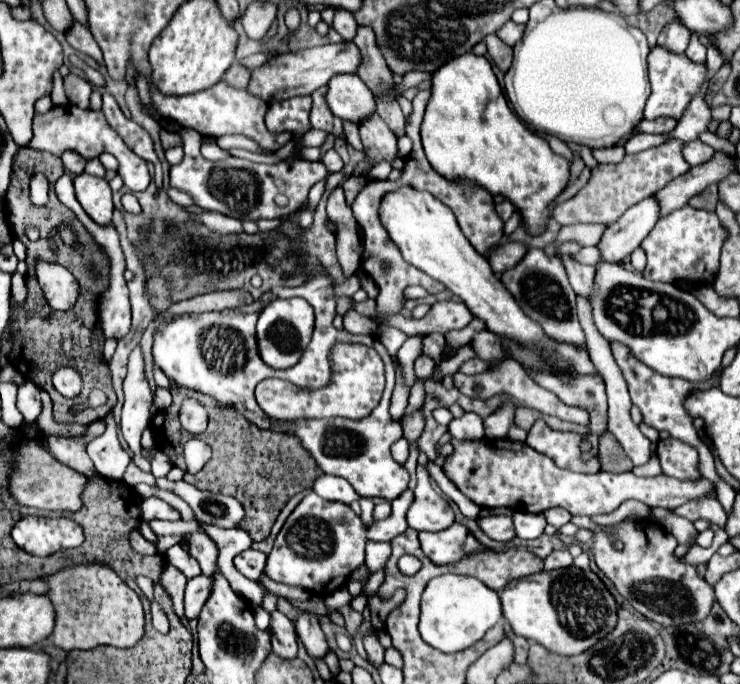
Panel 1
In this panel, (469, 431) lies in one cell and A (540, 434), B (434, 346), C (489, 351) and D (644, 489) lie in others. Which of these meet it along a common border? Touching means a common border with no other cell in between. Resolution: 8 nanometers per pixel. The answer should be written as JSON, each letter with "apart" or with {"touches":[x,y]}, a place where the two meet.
{"A":"apart","B":"apart","C":"apart","D":{"touches":[467,439]}}

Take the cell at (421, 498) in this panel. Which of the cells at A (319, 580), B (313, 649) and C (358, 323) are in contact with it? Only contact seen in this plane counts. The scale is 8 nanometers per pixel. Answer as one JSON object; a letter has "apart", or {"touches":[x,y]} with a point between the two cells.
{"A":{"touches":[408,509]},"B":"apart","C":"apart"}

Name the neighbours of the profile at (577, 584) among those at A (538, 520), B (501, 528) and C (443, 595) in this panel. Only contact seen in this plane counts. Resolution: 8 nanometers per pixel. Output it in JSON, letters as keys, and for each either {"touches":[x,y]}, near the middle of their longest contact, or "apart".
{"A":"apart","B":"apart","C":{"touches":[500,606]}}

